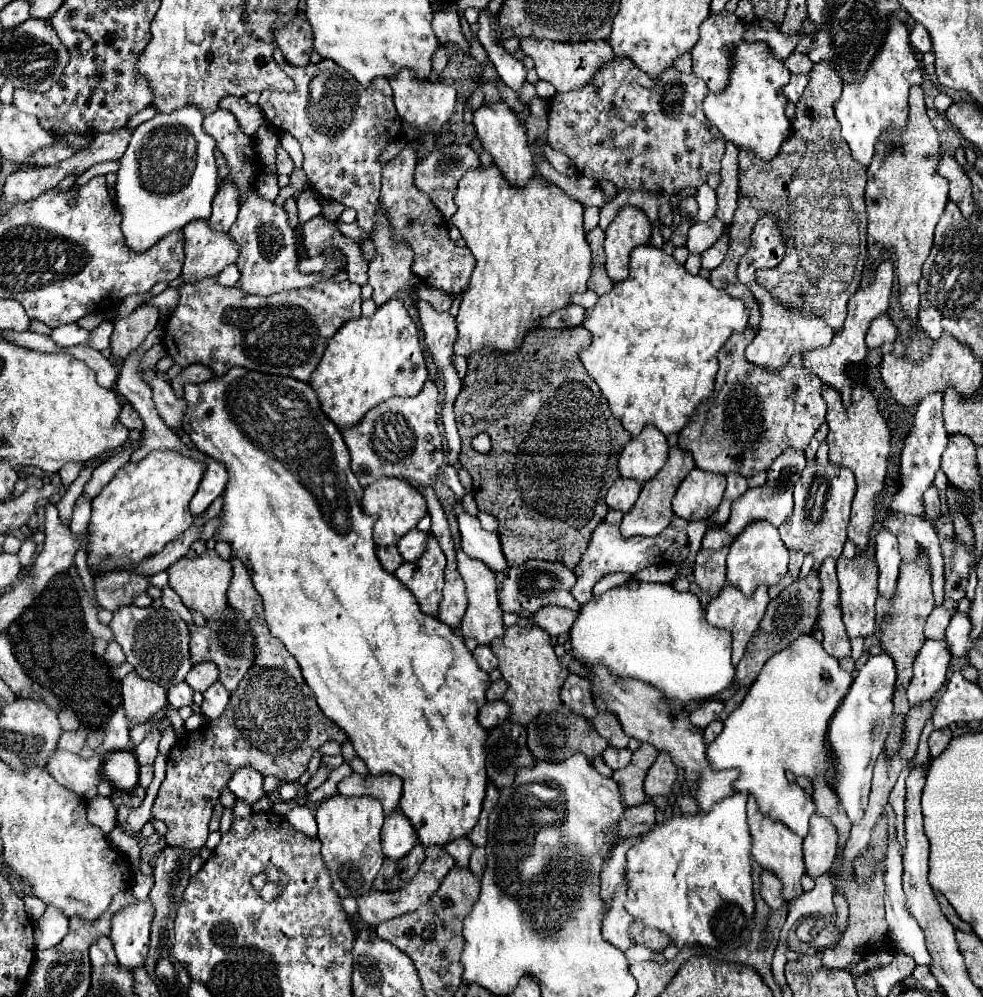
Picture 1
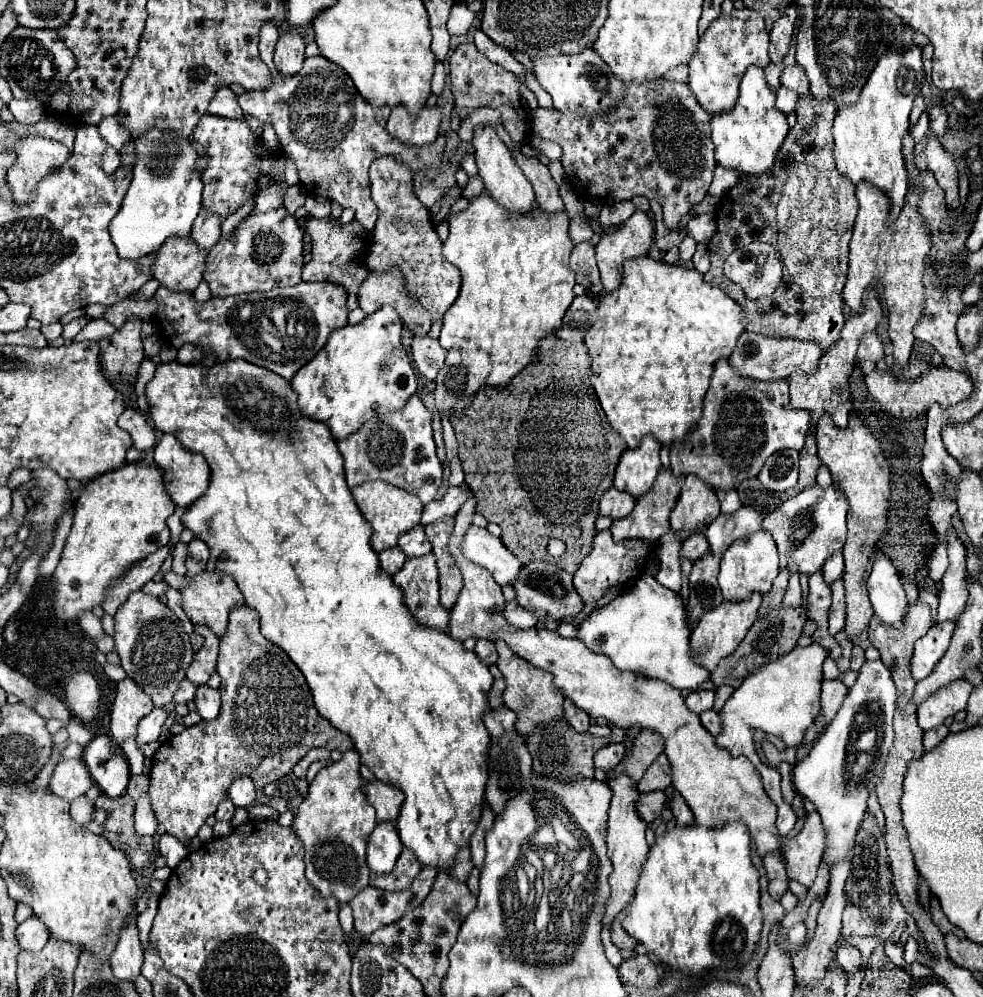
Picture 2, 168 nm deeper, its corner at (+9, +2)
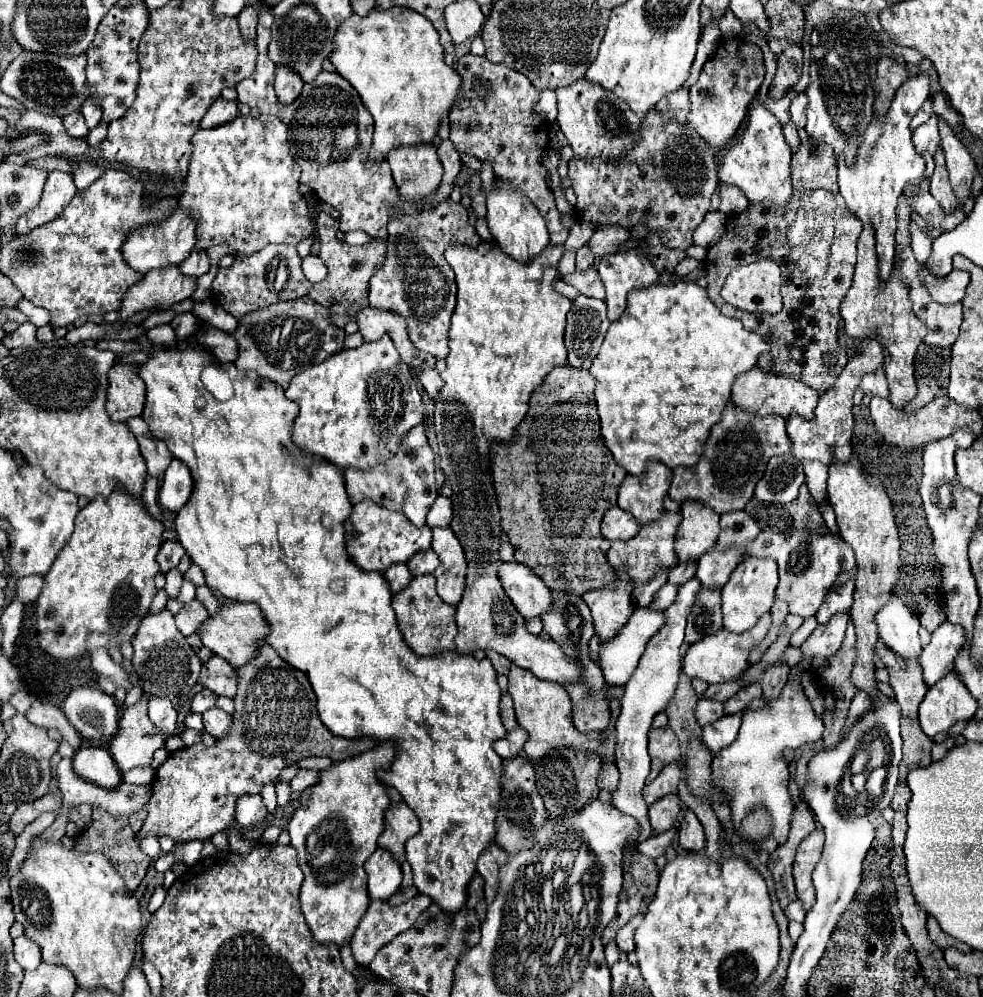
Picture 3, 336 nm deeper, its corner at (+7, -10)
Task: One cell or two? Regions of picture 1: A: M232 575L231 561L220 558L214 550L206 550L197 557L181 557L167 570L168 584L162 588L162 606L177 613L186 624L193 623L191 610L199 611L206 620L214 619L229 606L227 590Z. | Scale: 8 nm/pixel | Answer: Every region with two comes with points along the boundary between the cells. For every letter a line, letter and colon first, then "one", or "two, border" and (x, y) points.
A: two, border (167, 586), (178, 595), (180, 600), (190, 610)

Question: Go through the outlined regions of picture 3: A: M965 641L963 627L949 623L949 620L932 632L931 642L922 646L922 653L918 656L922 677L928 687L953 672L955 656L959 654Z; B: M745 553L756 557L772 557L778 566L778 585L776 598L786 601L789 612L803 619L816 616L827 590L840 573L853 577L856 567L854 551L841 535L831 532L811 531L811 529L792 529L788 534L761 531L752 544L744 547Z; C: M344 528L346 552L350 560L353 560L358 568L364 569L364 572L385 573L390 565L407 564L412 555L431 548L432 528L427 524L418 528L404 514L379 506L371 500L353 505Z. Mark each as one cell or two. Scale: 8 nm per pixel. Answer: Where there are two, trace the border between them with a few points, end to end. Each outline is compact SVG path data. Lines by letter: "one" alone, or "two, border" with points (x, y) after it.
A: one
B: one
C: one

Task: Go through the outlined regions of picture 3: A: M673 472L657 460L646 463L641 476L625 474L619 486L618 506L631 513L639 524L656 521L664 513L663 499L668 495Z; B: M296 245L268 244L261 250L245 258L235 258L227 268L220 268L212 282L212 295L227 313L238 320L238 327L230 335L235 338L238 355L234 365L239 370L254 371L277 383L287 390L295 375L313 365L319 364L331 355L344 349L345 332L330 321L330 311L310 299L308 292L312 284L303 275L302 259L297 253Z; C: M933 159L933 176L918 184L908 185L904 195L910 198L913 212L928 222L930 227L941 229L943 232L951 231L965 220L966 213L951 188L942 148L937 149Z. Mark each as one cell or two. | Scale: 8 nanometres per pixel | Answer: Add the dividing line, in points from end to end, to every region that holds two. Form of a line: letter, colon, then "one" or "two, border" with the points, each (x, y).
A: one
B: two, border (307, 296), (303, 295), (291, 300), (272, 302), (267, 306), (249, 311), (237, 319)
C: two, border (929, 179), (928, 190), (945, 212), (953, 212), (960, 205)

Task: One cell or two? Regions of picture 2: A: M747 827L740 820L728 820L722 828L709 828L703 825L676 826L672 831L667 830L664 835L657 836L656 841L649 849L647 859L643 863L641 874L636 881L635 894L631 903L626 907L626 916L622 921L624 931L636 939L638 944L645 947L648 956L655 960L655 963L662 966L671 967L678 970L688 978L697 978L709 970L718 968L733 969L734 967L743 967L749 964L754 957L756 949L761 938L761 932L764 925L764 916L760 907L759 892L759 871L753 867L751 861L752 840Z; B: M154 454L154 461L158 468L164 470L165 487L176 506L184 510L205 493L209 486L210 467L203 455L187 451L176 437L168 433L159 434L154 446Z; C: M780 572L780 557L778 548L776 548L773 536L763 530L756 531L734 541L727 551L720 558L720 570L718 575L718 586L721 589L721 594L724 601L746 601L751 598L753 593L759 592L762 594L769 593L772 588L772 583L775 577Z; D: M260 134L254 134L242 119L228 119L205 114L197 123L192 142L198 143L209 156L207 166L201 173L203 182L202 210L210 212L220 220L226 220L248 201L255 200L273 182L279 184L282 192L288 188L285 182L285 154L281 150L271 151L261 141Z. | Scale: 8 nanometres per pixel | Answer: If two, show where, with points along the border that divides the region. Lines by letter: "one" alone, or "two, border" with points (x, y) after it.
A: one
B: one
C: one
D: one

